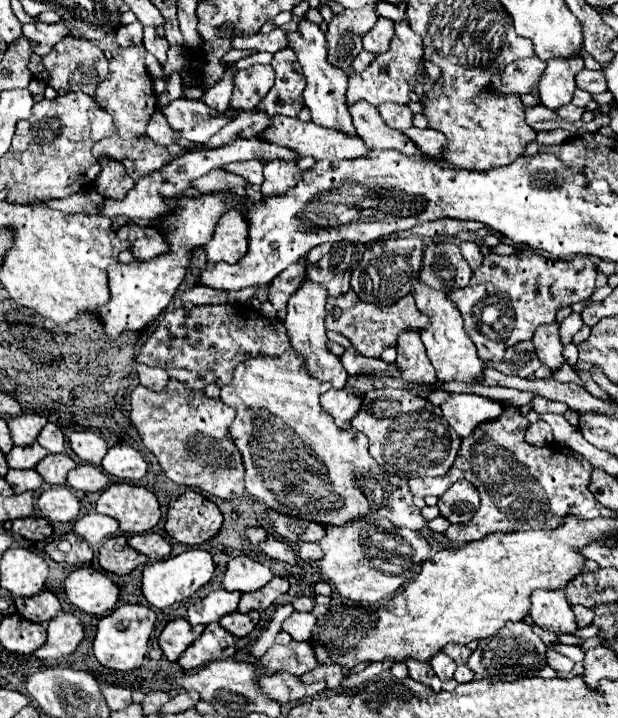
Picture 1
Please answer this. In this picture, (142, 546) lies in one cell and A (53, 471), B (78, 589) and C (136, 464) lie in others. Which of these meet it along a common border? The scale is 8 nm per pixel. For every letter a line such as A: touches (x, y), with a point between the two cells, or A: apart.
A: apart
B: apart
C: apart

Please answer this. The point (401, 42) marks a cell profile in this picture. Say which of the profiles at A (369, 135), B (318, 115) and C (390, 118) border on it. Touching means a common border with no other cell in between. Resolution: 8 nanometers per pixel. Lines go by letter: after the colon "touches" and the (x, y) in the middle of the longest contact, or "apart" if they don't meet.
A: touches (363, 99)
B: touches (346, 90)
C: touches (391, 102)

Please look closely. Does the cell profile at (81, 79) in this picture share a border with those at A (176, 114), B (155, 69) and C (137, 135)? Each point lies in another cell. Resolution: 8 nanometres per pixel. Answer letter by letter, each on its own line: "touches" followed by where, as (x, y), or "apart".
A: apart
B: apart
C: touches (104, 77)

